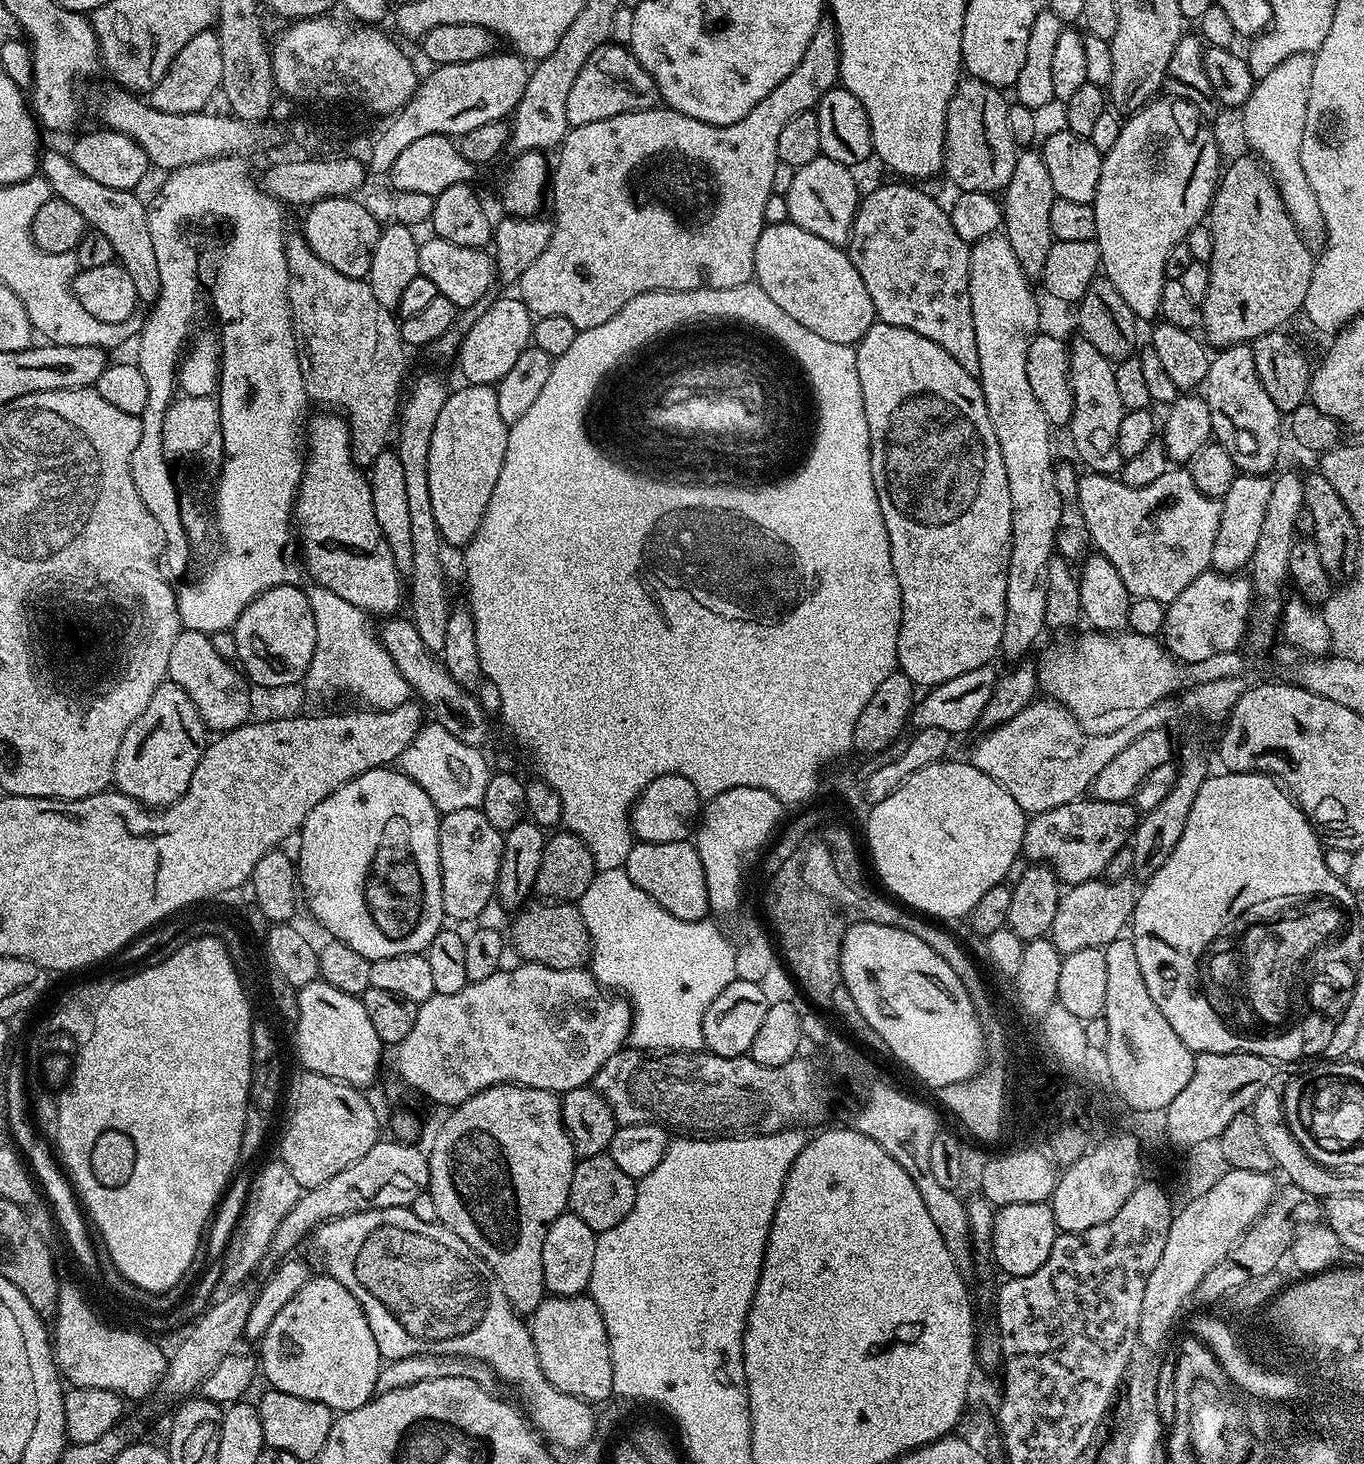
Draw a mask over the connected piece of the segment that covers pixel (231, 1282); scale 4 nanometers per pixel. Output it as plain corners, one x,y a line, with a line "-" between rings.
273,1158
257,1176
251,1177
244,1209
218,1264
220,1280
225,1284
225,1289
235,1290
249,1283
248,1275
251,1274
252,1267
259,1262
263,1252
267,1253
271,1249
274,1234
278,1226
282,1226
282,1218
294,1210
294,1202
298,1202
301,1191
300,1183
279,1158

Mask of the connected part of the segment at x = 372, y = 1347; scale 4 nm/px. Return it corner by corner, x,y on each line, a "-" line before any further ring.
319,1275
309,1278
306,1286
302,1286
302,1290
298,1290
298,1294
294,1294
282,1310
278,1310
274,1322
270,1322
270,1330
266,1330
264,1337
258,1341
258,1368
275,1391
294,1394
294,1398
306,1398
310,1402
322,1402
333,1413
339,1414
354,1410
377,1395
376,1383
382,1357
358,1298
354,1298
354,1294
350,1294
350,1290
346,1290
346,1286
334,1277

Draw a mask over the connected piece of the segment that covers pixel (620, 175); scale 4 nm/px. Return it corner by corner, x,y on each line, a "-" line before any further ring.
831,19
821,20
818,30
814,30
814,38
810,38
810,46
806,46
806,54
802,54
802,62
790,70
790,74
746,118
737,124
718,126
698,122
698,118
690,118
686,114
678,114
667,106
643,108
637,112
618,114
614,118
602,118
602,122
590,122
590,126
569,128
563,140
558,145
560,157
554,160
554,171
550,176
550,202
556,207
556,216
552,220
550,242
546,242
546,250
538,254
533,264
520,275
518,281
519,299
532,311
533,317
557,316
574,322
577,330
602,326
602,322
610,322
630,298
643,292
685,292
699,288
713,288
726,290
730,286
742,286
753,279
756,267
754,266
754,250
758,246
758,238
762,234
766,223
767,199
772,196
776,184
776,168
778,169
778,134
782,134
786,122
795,118
797,114
811,112
819,104
822,97
830,89
837,87
840,79
840,43
836,33
836,25

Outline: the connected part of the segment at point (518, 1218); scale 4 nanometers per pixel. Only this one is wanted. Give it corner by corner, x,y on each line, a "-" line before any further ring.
498,1084
492,1088
483,1089
474,1094
468,1101
453,1107
444,1125
436,1132
432,1140
432,1152
427,1153
428,1165
430,1166
430,1178
426,1191
434,1198
434,1206
438,1209
438,1221
445,1228
450,1229
474,1254
478,1254
490,1266
490,1270
498,1278
502,1290
506,1290
506,1298
510,1298
512,1309
521,1314
531,1314
545,1298
544,1275
542,1274
542,1242
546,1242
546,1230
563,1216
568,1206
568,1195
570,1194
570,1178
574,1178
576,1161
578,1159
574,1146
564,1129
562,1114
560,1113
561,1097
549,1089
527,1088
520,1084

